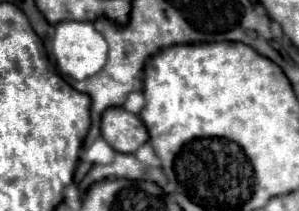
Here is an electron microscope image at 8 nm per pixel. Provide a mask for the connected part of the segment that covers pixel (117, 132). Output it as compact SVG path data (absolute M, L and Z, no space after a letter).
M109 107L101 117L101 137L119 153L135 153L149 135L139 115L123 107Z

